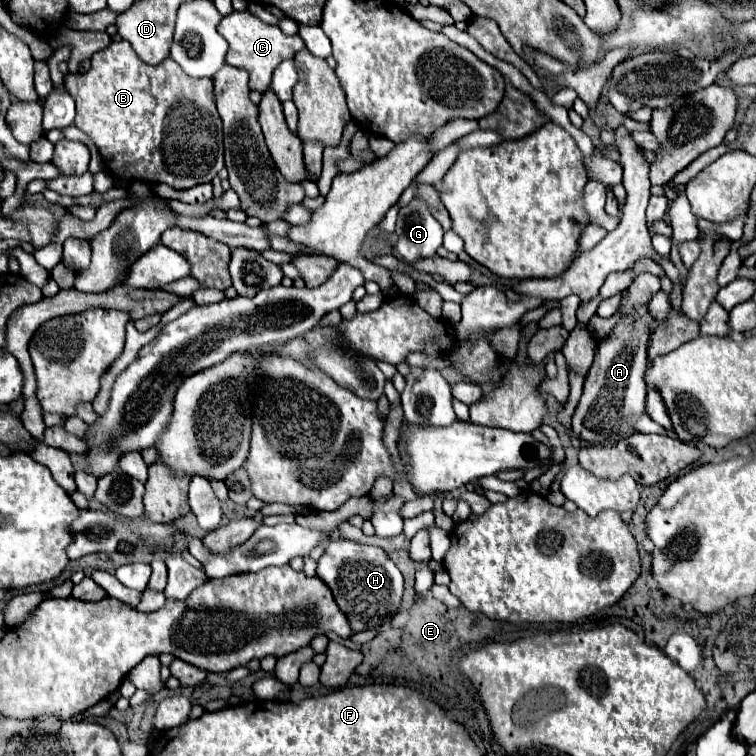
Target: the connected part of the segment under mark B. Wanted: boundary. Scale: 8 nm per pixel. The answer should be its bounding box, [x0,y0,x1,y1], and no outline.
[66,41,224,189]

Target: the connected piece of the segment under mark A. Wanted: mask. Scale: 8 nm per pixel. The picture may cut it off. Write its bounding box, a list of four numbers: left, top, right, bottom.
[572,273,660,443]

